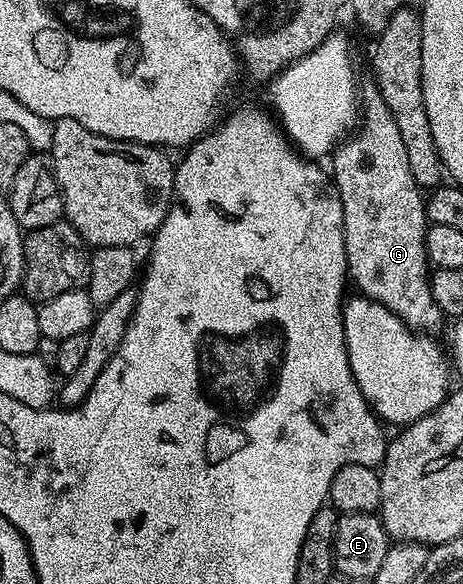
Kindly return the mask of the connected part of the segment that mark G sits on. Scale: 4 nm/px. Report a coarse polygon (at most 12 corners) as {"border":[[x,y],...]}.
{"border":[[362,79],[331,153],[349,280],[408,328],[443,313],[426,197],[399,126]]}

